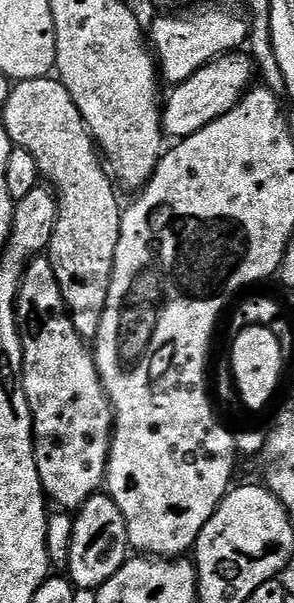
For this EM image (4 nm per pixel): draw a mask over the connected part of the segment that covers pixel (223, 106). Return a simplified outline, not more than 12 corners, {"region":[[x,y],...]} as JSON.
{"region":[[247,52],[216,57],[163,102],[163,132],[183,139],[248,92]]}

